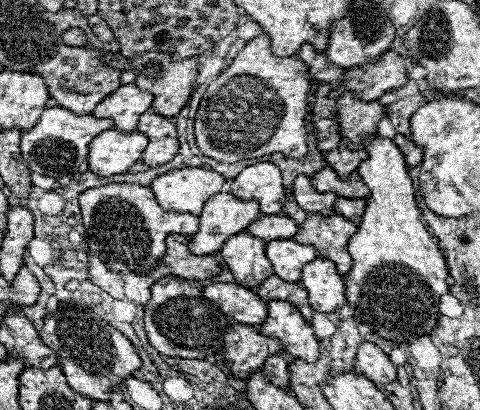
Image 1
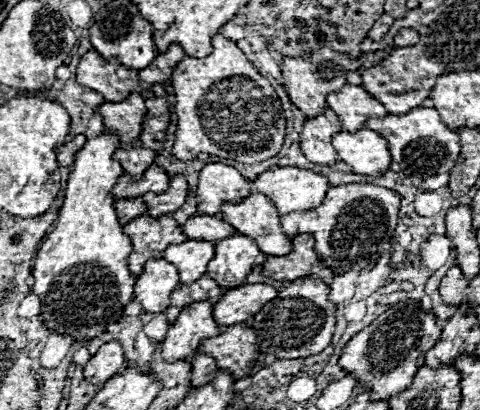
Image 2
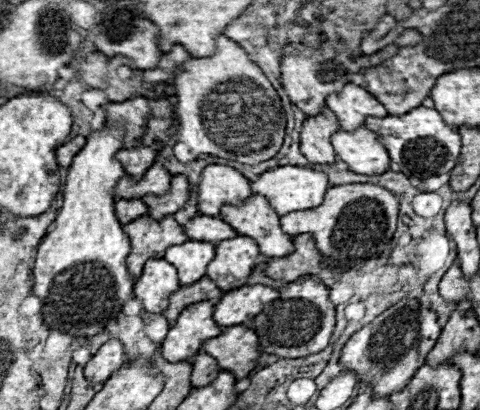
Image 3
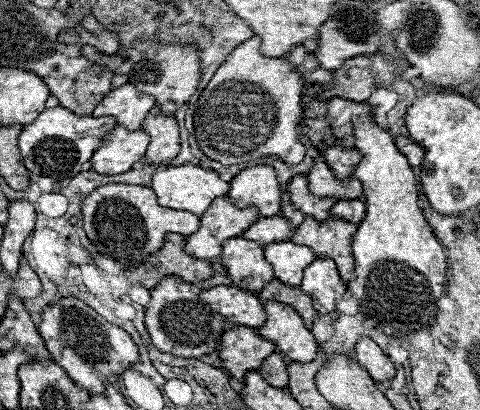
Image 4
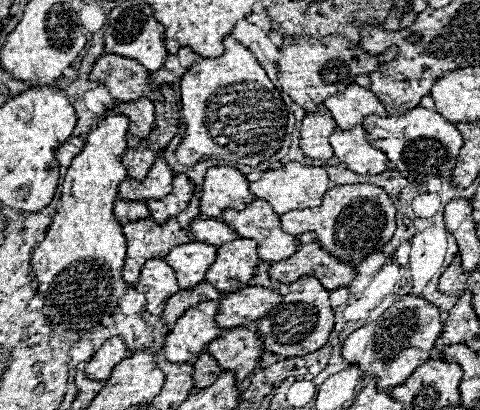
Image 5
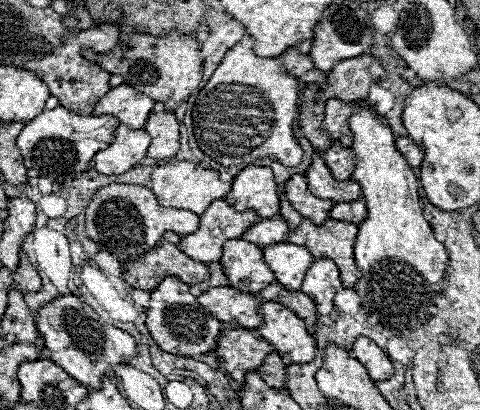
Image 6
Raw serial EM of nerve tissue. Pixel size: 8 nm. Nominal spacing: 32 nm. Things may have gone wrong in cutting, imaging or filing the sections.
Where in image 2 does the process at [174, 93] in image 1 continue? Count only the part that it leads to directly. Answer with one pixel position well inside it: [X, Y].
[307, 80]

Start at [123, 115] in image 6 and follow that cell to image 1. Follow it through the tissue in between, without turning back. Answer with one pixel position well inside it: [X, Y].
[125, 107]

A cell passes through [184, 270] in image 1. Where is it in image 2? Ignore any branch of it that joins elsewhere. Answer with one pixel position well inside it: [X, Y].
[303, 261]

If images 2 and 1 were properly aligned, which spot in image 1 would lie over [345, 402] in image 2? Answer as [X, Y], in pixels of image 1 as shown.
[134, 402]

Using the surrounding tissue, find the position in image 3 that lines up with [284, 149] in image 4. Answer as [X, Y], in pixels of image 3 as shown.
[195, 149]

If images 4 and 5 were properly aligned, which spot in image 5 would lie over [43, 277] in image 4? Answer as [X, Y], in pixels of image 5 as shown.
[436, 277]

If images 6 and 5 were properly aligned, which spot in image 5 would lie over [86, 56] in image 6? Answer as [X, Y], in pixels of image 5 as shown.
[393, 56]

